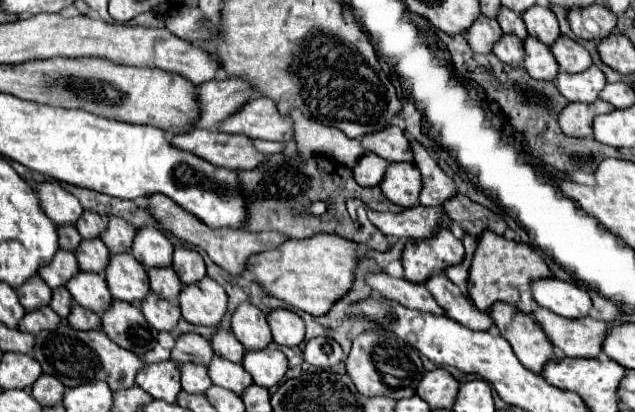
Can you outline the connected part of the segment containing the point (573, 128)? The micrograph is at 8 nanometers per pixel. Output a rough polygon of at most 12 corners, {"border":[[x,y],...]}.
{"border":[[608,102],[568,104],[558,124],[564,134],[592,136],[592,120]]}

